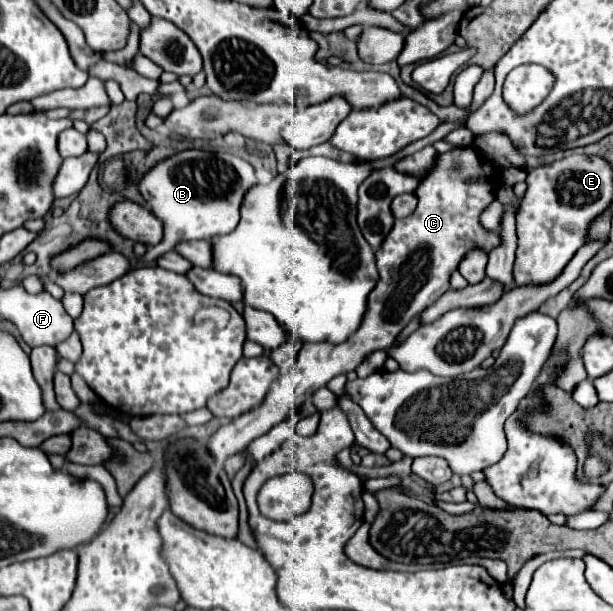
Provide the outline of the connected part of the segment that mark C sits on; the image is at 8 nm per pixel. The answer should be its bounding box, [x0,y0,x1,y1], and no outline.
[205,147,501,463]

